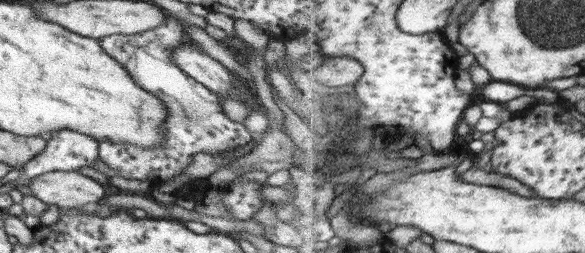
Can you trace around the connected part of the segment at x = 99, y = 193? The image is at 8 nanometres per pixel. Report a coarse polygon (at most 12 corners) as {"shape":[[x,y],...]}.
{"shape":[[50,171],[29,180],[33,196],[64,210],[105,197],[79,172]]}

